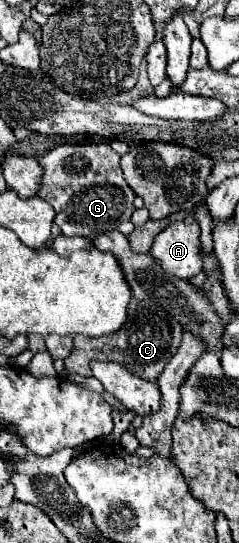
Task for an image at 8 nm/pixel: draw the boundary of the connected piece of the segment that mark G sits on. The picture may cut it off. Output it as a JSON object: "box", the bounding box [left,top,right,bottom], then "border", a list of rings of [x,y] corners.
{"box":[37,144,135,236],"border":[[[61,144],[37,158],[45,168],[39,196],[55,208],[55,224],[65,236],[97,236],[111,232],[133,214],[135,192],[125,184],[119,154],[107,144]]]}

